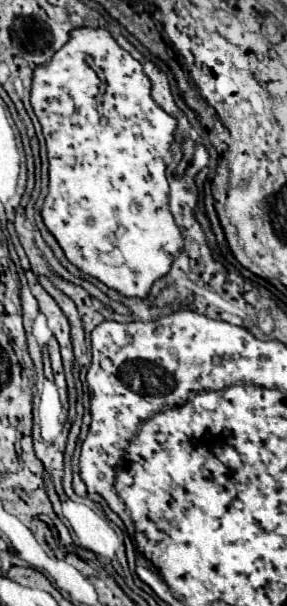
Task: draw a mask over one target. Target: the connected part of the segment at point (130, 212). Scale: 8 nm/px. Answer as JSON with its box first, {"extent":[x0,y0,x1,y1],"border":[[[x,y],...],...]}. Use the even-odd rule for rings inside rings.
{"extent":[31,26,183,298],"border":[[[81,26],[73,28],[69,36],[69,42],[63,44],[47,64],[33,70],[31,106],[41,122],[49,156],[49,194],[41,216],[73,266],[123,296],[147,298],[151,286],[171,270],[173,260],[183,252],[183,232],[169,210],[169,182],[165,176],[165,156],[169,156],[169,146],[175,140],[177,122],[151,98],[151,80],[145,76],[143,66],[125,52],[107,30]],[[99,70],[105,80],[99,80]],[[103,160],[125,162],[109,164]],[[127,236],[135,236],[133,244],[123,244],[125,240],[121,238]]]}

